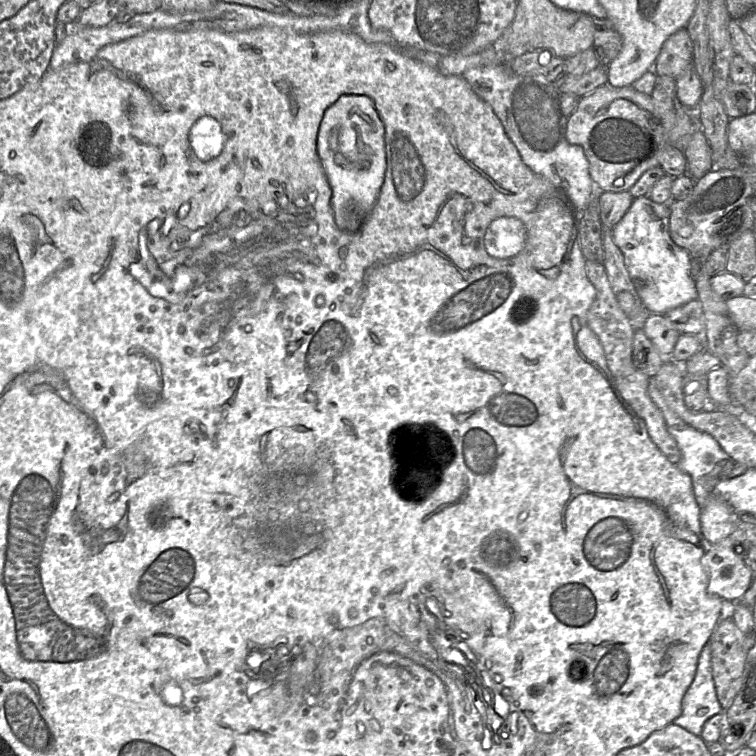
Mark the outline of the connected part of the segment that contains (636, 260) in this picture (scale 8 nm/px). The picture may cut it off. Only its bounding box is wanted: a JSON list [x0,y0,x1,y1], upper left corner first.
[612,196,698,330]

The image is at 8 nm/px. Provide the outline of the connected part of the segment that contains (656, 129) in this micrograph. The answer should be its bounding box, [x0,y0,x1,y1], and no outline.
[565,83,668,192]

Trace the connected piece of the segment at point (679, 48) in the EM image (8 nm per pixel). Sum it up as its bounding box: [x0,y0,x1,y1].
[654,28,693,79]

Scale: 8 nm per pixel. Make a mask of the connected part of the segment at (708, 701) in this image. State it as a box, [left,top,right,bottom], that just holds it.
[673,639,724,736]

